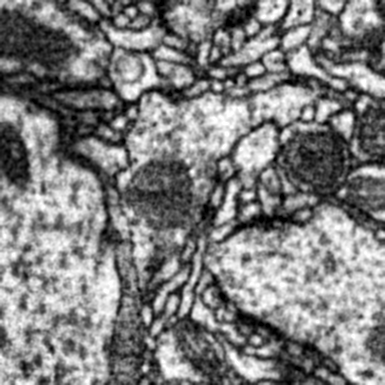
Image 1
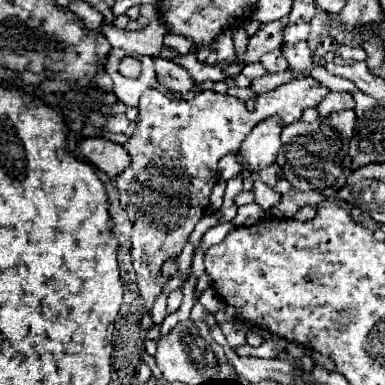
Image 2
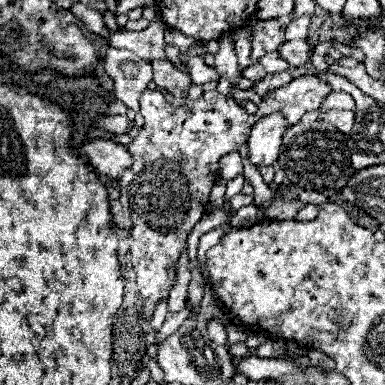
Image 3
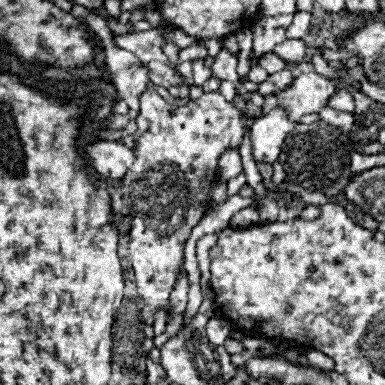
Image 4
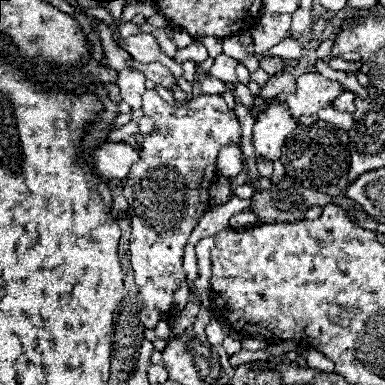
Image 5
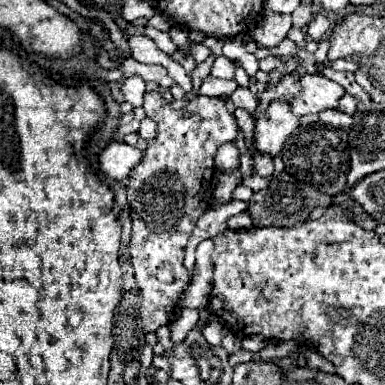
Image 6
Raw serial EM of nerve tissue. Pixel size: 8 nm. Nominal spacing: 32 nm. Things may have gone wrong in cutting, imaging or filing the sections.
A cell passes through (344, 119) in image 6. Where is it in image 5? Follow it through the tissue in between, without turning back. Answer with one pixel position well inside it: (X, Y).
(342, 121)

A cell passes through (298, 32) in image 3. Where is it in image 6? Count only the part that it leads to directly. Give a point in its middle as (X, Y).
(302, 16)

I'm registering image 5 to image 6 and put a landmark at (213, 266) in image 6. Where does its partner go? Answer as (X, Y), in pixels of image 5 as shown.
(213, 266)

